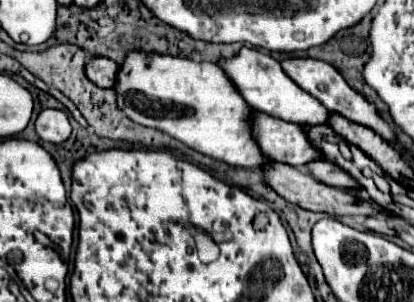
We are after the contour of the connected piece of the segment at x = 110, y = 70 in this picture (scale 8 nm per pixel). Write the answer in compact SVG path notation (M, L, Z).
M95 57L85 63L85 73L99 87L113 87L117 65L107 57Z

